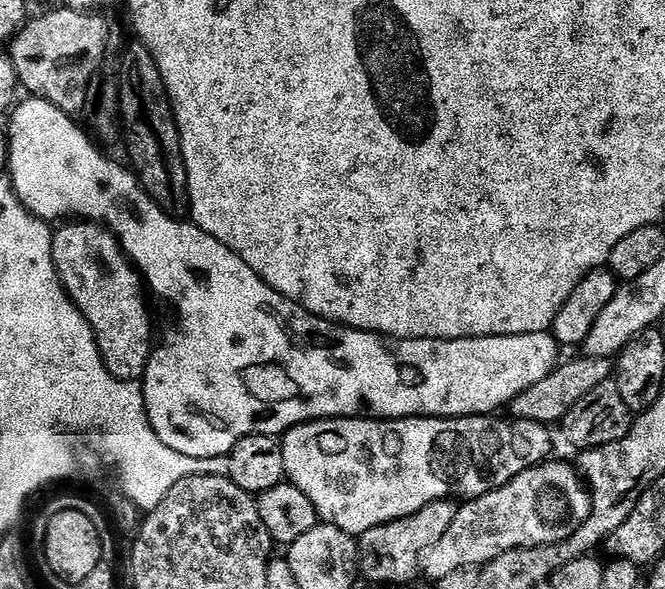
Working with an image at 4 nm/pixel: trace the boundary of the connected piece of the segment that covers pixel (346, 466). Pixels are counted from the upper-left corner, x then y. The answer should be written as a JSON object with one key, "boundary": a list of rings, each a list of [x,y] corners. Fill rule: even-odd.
{"boundary":[[[495,415],[491,416],[454,416],[451,418],[441,418],[438,416],[411,416],[401,420],[378,420],[375,418],[365,418],[363,416],[338,416],[335,420],[312,420],[309,424],[300,424],[297,428],[285,432],[283,448],[286,458],[287,479],[293,484],[297,484],[310,498],[310,502],[316,507],[321,521],[333,524],[344,532],[357,538],[363,537],[364,533],[374,530],[374,526],[382,526],[386,522],[394,522],[398,518],[406,518],[410,514],[416,514],[430,502],[438,502],[449,498],[475,498],[485,496],[496,488],[506,486],[514,478],[518,478],[526,470],[535,468],[537,464],[543,464],[549,459],[552,452],[552,436],[545,425],[534,422],[531,418],[524,420],[496,420]]]}

